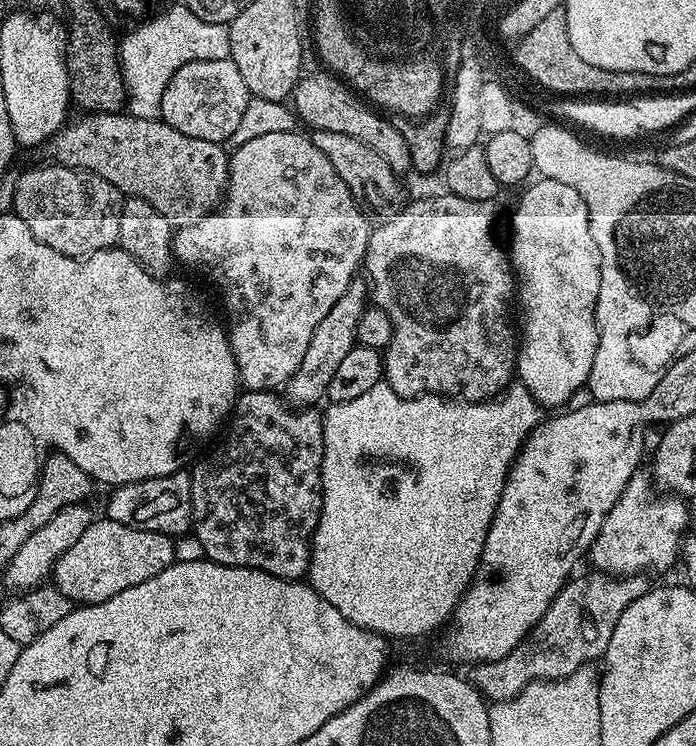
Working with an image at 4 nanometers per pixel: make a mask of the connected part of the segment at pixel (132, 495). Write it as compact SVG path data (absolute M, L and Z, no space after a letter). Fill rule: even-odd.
M181 470L174 474L166 474L162 478L150 478L142 482L113 487L111 489L112 497L108 500L107 519L122 522L122 526L161 532L167 536L179 538L192 526L191 485L191 471Z

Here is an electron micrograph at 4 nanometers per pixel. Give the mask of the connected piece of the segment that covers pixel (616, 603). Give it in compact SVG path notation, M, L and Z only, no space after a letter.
M592 574L581 592L575 582L565 584L528 637L513 652L506 654L506 658L475 665L471 669L471 683L476 685L485 701L509 700L536 680L561 680L574 674L582 665L599 661L606 646L610 646L610 634L614 634L622 610L649 592L648 578L644 574L627 578Z

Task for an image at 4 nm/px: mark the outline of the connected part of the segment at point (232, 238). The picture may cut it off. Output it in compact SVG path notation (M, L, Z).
M299 131L286 134L262 134L262 138L253 138L252 141L246 142L246 146L235 148L228 158L228 186L224 190L222 203L215 212L203 216L201 220L190 226L179 229L172 237L173 257L179 263L181 260L188 268L197 268L202 275L208 276L209 282L220 291L220 296L224 299L224 308L228 311L226 331L234 354L234 362L238 366L240 383L250 392L271 392L283 389L294 374L294 370L302 366L302 358L306 358L306 350L310 350L310 338L314 338L314 330L318 330L318 322L322 322L322 318L330 314L334 302L342 298L346 286L350 286L350 282L357 279L368 249L369 217L356 203L350 190L346 190L346 182L338 178L338 173L334 171L334 166L330 166L326 154L322 154L322 150L318 150L318 146L314 146L314 142L307 135L300 135Z

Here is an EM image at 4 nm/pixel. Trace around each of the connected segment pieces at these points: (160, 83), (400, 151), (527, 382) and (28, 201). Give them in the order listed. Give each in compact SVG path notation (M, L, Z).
M182 2L157 14L153 20L140 24L128 37L121 39L120 69L124 75L124 89L128 92L126 108L131 115L147 120L160 119L162 94L170 86L170 78L190 62L226 60L230 57L230 34L227 24L206 22L198 18Z
M319 70L313 76L301 75L296 84L296 91L290 97L291 107L297 117L309 124L309 129L322 132L337 132L350 134L350 138L358 138L358 142L366 142L370 150L382 154L386 162L398 174L407 173L412 167L410 150L406 150L406 141L402 134L398 134L395 123L385 118L379 111L373 110L353 89L349 88L343 80L327 71Z
M540 178L537 181L537 184L529 183L523 189L524 197L517 202L516 213L512 216L510 263L518 289L518 316L519 319L520 316L524 319L518 324L522 339L516 353L516 376L541 406L556 410L564 406L559 404L566 403L580 387L583 389L587 385L591 366L594 365L599 344L596 303L599 294L600 255L594 234L590 230L588 211L578 190L570 190L570 186L553 180Z
M44 162L41 168L32 168L16 180L16 189L12 192L12 204L16 215L30 226L30 234L46 246L58 250L67 256L77 258L88 256L92 252L103 252L118 241L118 218L122 193L106 178L98 178L93 172L83 172L80 168L67 168L64 164Z

